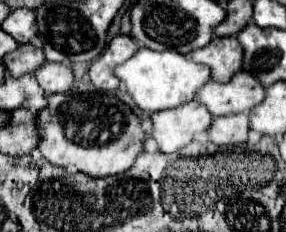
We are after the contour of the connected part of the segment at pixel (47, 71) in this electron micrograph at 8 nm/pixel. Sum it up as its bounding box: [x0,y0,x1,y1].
[34,62,74,94]

